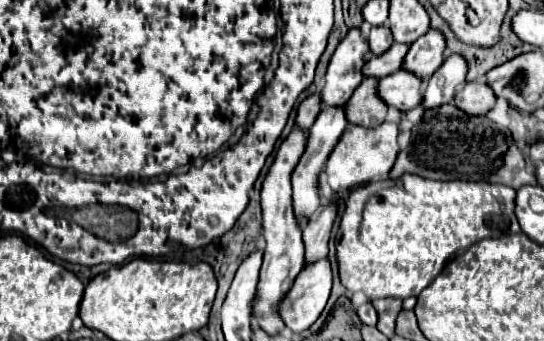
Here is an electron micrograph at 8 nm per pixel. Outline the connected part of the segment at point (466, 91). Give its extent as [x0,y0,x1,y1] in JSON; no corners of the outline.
[454,82,496,114]

